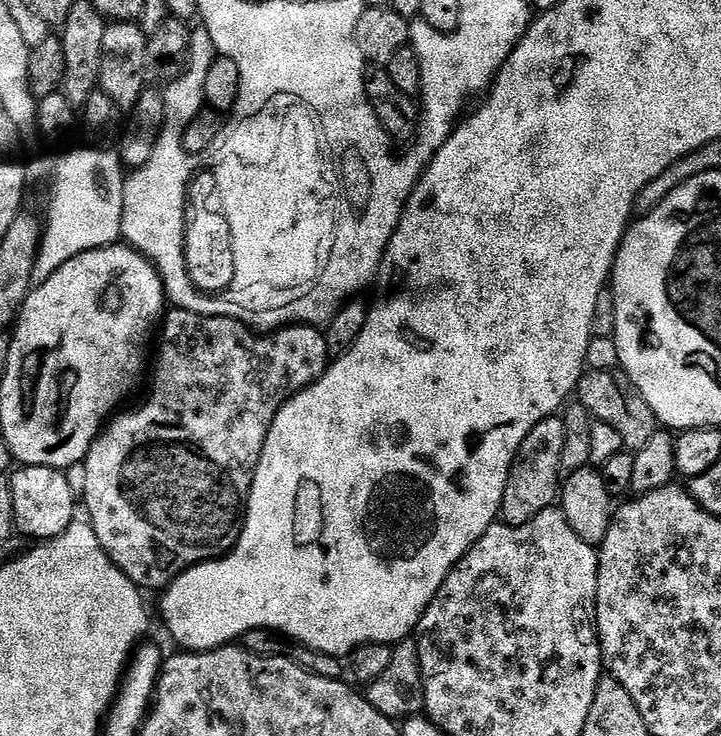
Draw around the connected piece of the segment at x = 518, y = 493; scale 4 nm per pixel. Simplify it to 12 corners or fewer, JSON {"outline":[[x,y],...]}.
{"outline":[[548,416],[512,460],[499,519],[517,528],[557,503],[566,426]]}

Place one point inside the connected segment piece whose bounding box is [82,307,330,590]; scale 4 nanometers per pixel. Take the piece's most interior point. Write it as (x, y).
(165, 485)

